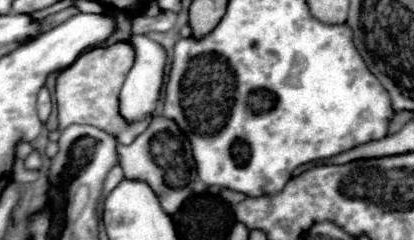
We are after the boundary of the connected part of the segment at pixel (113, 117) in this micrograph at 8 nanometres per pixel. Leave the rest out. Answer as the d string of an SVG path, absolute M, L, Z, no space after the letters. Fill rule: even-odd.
M116 42L112 46L96 46L78 60L58 72L56 78L56 104L58 104L58 122L60 130L68 128L70 124L90 124L96 128L102 128L104 132L110 132L118 140L118 144L132 144L136 136L140 136L150 120L152 114L130 124L128 120L122 120L122 114L118 112L118 96L122 90L122 84L126 80L126 72L134 66L134 48L130 42Z

